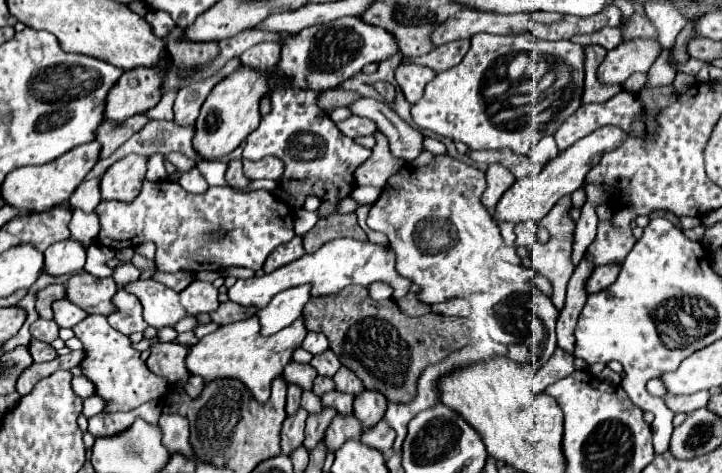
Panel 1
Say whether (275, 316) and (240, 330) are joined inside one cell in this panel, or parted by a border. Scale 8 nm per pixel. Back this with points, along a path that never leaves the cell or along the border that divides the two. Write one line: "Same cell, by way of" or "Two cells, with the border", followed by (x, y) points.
Two cells, with the border (257, 314), (260, 321), (260, 332), (264, 336), (278, 333), (281, 329), (285, 329), (285, 327), (288, 327), (293, 321), (302, 316)

